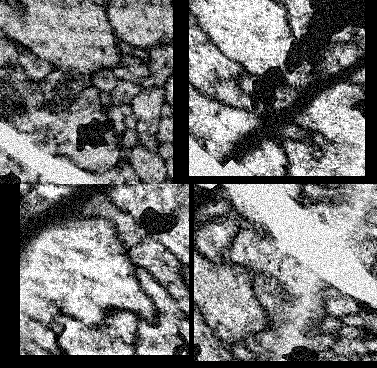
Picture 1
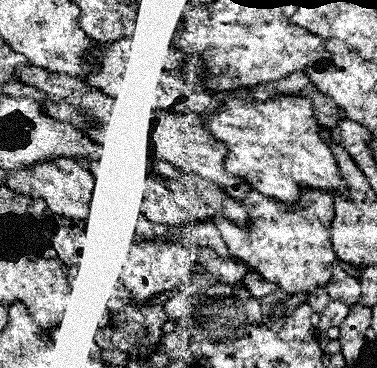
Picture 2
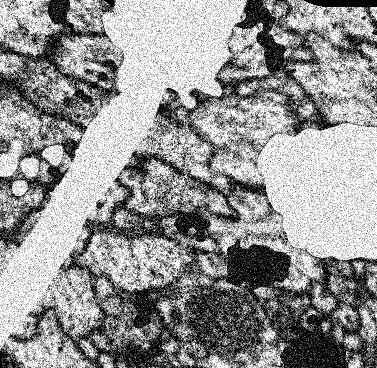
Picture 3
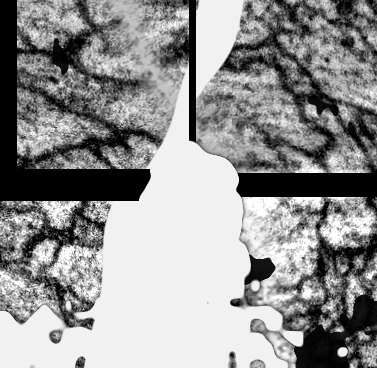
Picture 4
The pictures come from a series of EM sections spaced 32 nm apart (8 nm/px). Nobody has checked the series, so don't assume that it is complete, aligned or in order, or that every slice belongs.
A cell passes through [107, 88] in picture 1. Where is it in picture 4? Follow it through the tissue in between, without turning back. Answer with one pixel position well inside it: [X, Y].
[312, 291]

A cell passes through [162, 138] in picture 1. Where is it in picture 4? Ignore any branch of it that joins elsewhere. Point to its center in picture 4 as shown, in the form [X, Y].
[372, 356]

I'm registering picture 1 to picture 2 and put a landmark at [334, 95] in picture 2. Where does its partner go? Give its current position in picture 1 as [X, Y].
[131, 210]

